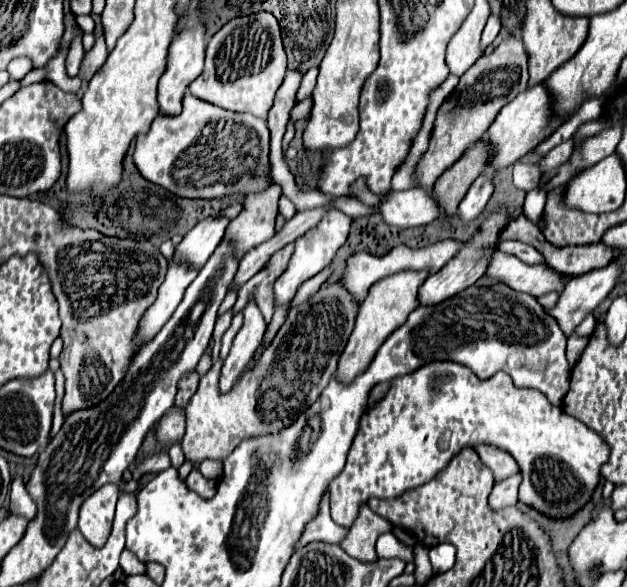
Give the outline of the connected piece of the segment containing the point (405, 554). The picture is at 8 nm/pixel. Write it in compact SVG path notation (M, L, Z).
M392 532L378 538L376 552L378 552L378 558L400 558L406 562L414 562L414 546L400 542Z

